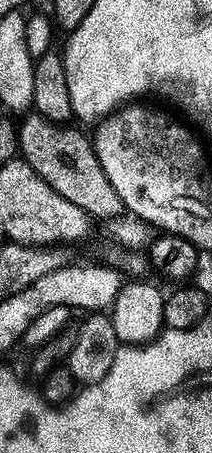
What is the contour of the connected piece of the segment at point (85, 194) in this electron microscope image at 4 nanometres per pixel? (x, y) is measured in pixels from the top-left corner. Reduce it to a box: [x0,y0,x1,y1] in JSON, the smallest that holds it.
[17,112,122,220]

